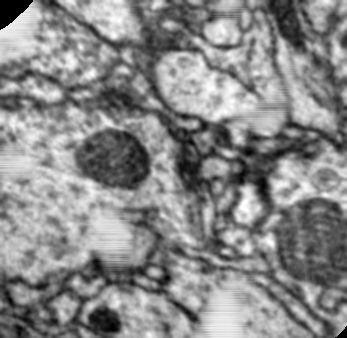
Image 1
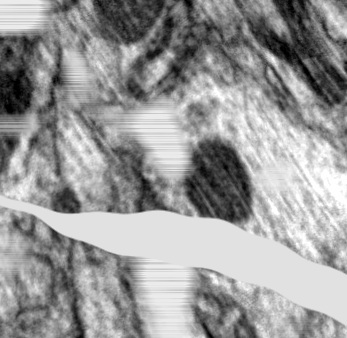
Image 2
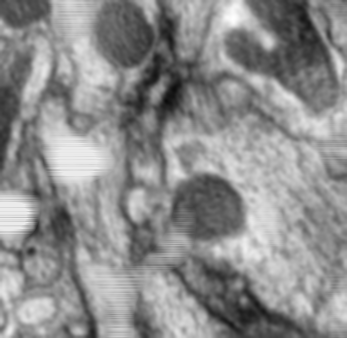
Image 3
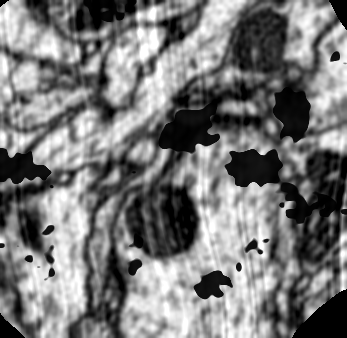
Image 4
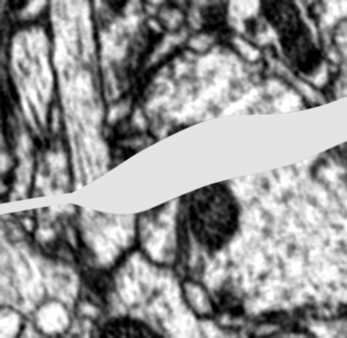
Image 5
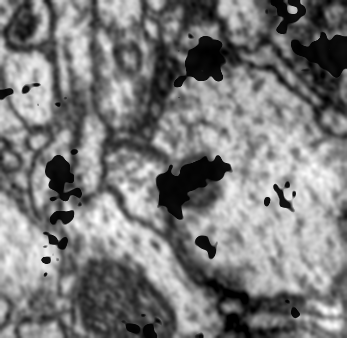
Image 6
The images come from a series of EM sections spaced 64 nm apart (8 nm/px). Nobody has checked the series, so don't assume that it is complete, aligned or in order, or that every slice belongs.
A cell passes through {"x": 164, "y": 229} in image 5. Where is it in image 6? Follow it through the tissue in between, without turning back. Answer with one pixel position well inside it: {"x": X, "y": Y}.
{"x": 134, "y": 172}

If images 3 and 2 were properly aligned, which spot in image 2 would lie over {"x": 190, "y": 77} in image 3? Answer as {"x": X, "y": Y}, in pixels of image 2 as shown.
{"x": 207, "y": 37}

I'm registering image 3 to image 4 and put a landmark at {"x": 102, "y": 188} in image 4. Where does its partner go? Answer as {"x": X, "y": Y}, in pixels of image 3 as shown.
{"x": 150, "y": 248}

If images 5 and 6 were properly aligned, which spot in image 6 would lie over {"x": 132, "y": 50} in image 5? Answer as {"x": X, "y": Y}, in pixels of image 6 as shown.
{"x": 142, "y": 70}

